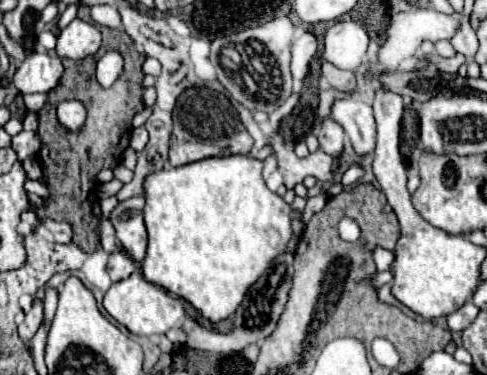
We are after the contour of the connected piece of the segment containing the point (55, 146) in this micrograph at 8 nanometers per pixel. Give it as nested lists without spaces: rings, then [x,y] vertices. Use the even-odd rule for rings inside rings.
[[[100,26],[102,32],[102,46],[110,46],[112,50],[124,50],[124,72],[122,76],[112,84],[112,88],[102,88],[96,78],[94,78],[94,58],[84,58],[84,60],[70,60],[64,58],[64,76],[60,84],[48,92],[48,102],[46,106],[38,112],[40,126],[38,134],[42,141],[42,148],[39,152],[40,166],[42,172],[48,180],[48,190],[50,198],[44,200],[42,206],[35,208],[35,213],[39,220],[52,218],[54,220],[67,220],[73,228],[73,242],[84,252],[94,252],[99,245],[100,220],[92,212],[92,204],[88,202],[88,196],[95,186],[96,175],[102,168],[116,168],[122,152],[124,152],[124,142],[126,136],[130,136],[130,120],[134,114],[140,110],[142,104],[142,64],[144,64],[144,54],[138,54],[134,42],[124,30],[114,30],[108,26]],[[64,100],[82,100],[82,104],[88,110],[88,120],[86,126],[82,128],[80,134],[70,134],[62,130],[62,126],[56,120],[56,106]]]

